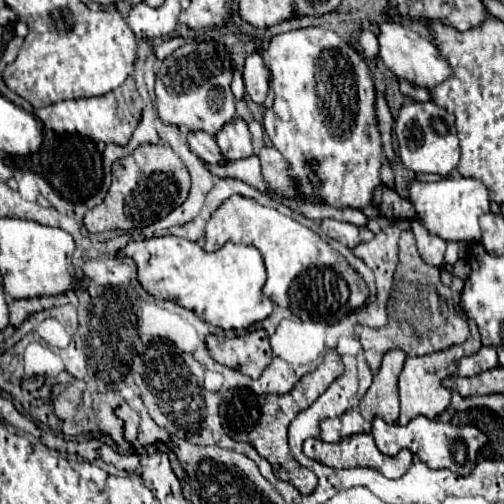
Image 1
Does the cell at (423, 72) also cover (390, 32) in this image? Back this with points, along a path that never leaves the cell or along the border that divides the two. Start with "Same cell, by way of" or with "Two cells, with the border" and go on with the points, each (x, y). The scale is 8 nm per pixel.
Same cell, by way of (408, 51)

